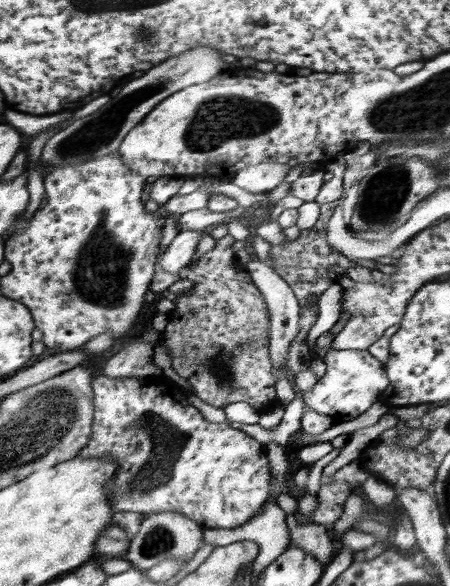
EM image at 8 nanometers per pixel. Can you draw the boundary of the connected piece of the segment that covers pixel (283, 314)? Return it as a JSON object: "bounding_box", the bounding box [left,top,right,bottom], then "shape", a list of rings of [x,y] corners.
{"bounding_box":[245,256,301,406],"shape":[[[252,256],[245,267],[248,268],[248,274],[256,288],[262,293],[267,311],[269,312],[269,353],[272,359],[272,376],[275,378],[274,388],[277,392],[278,401],[284,406],[291,400],[294,400],[296,396],[294,388],[292,388],[292,382],[290,382],[291,371],[286,366],[286,359],[288,349],[299,331],[299,312],[301,312],[301,306],[288,283],[271,266],[268,266],[265,262],[256,258],[256,256]]]}

